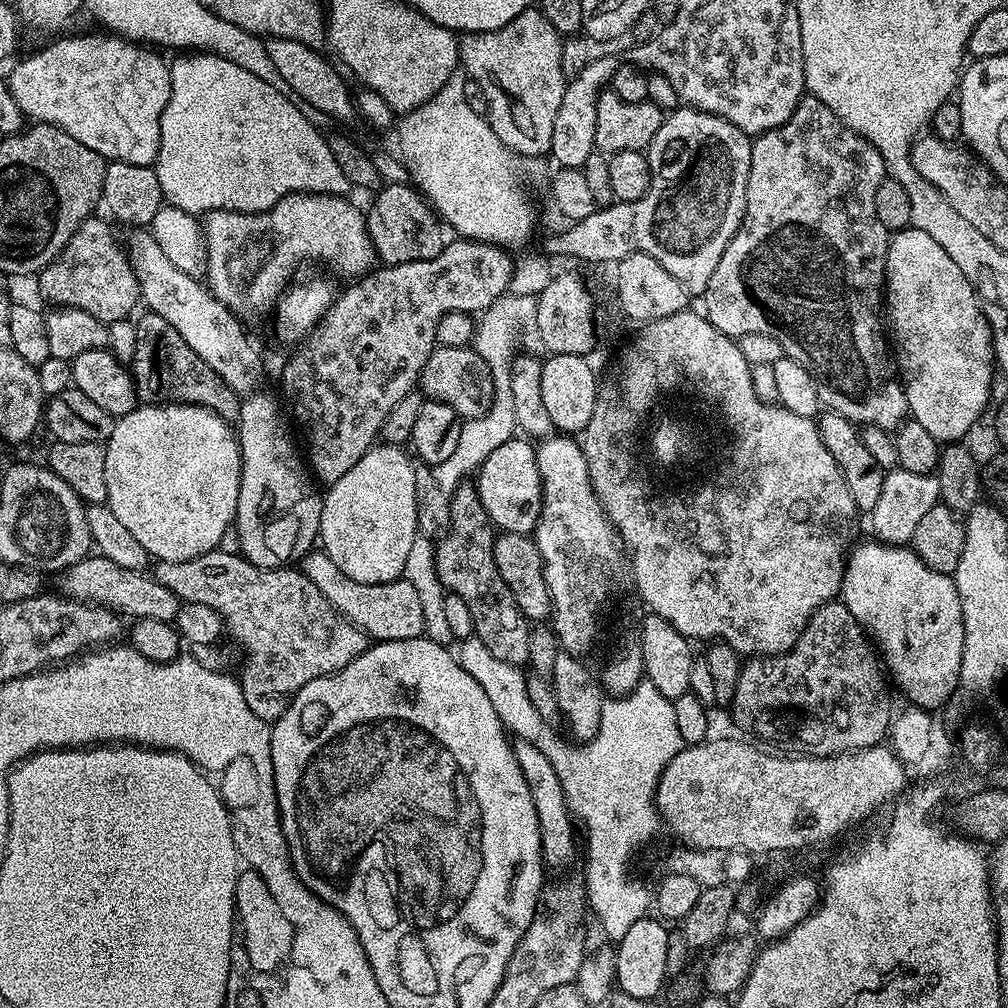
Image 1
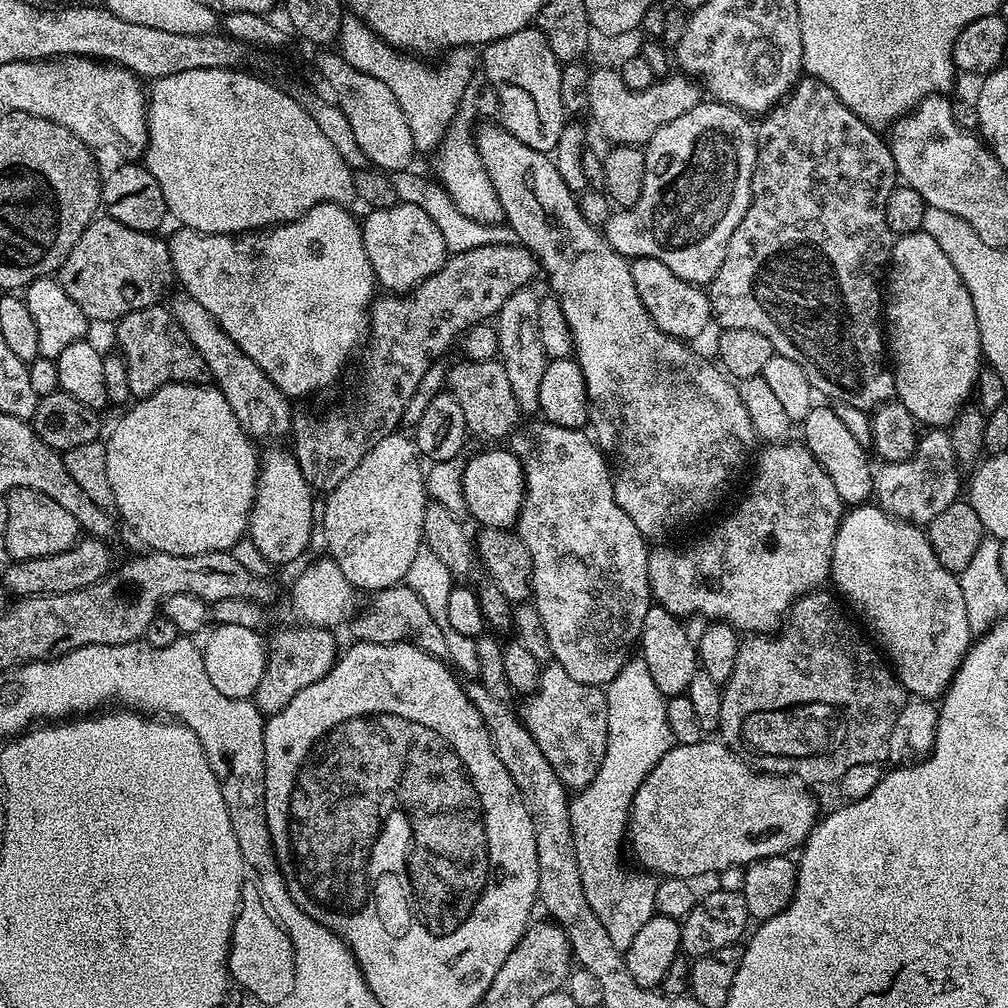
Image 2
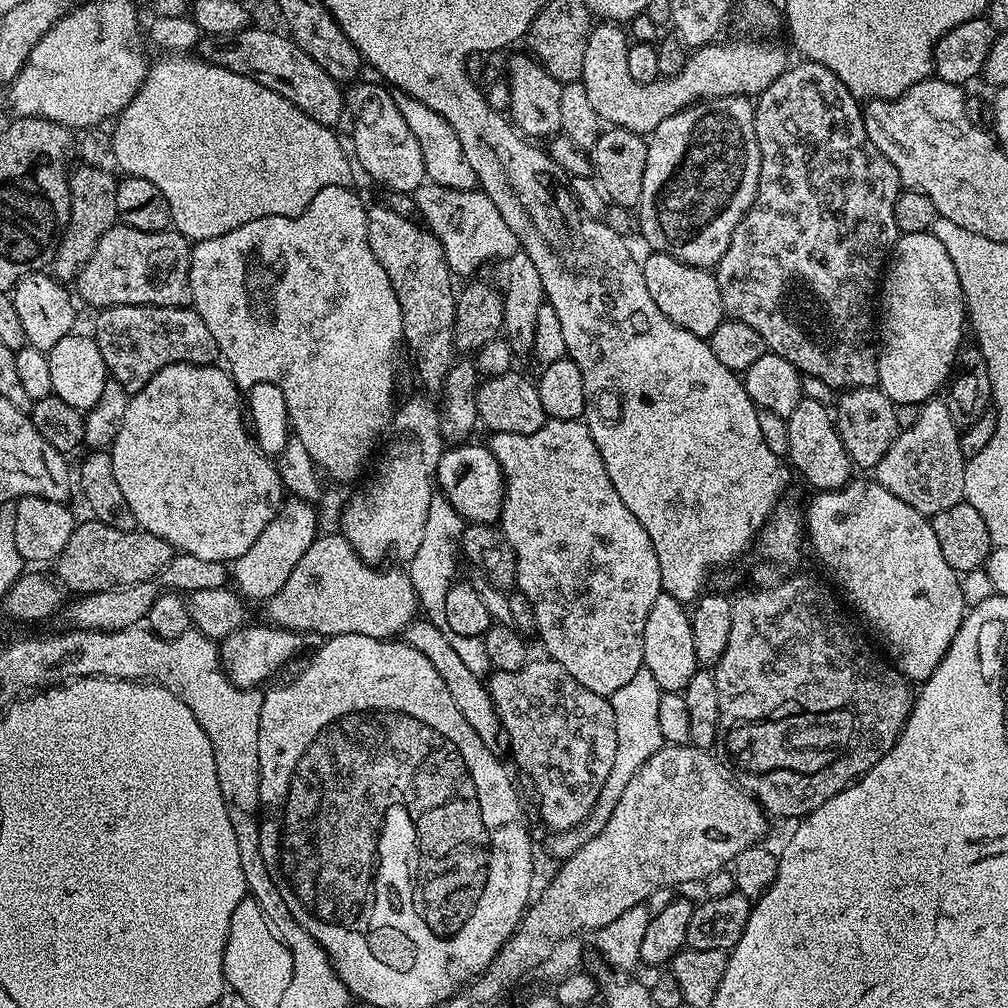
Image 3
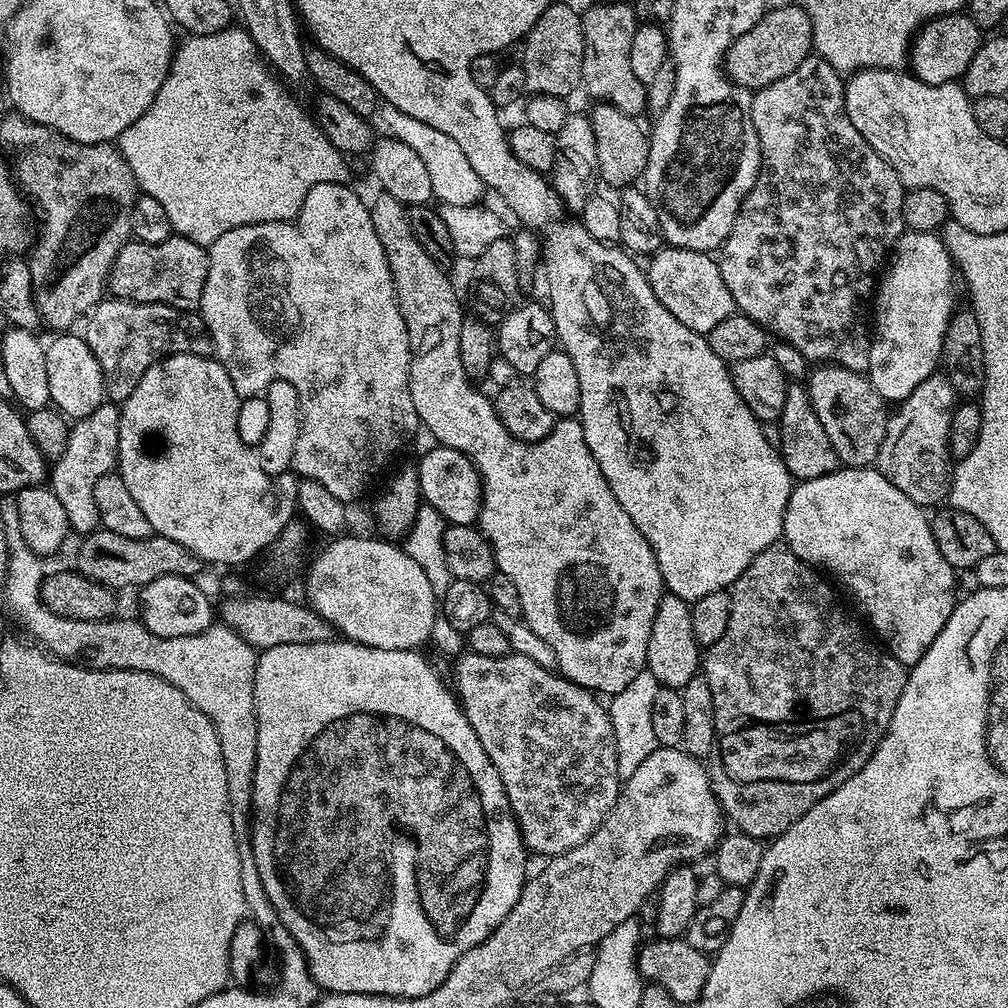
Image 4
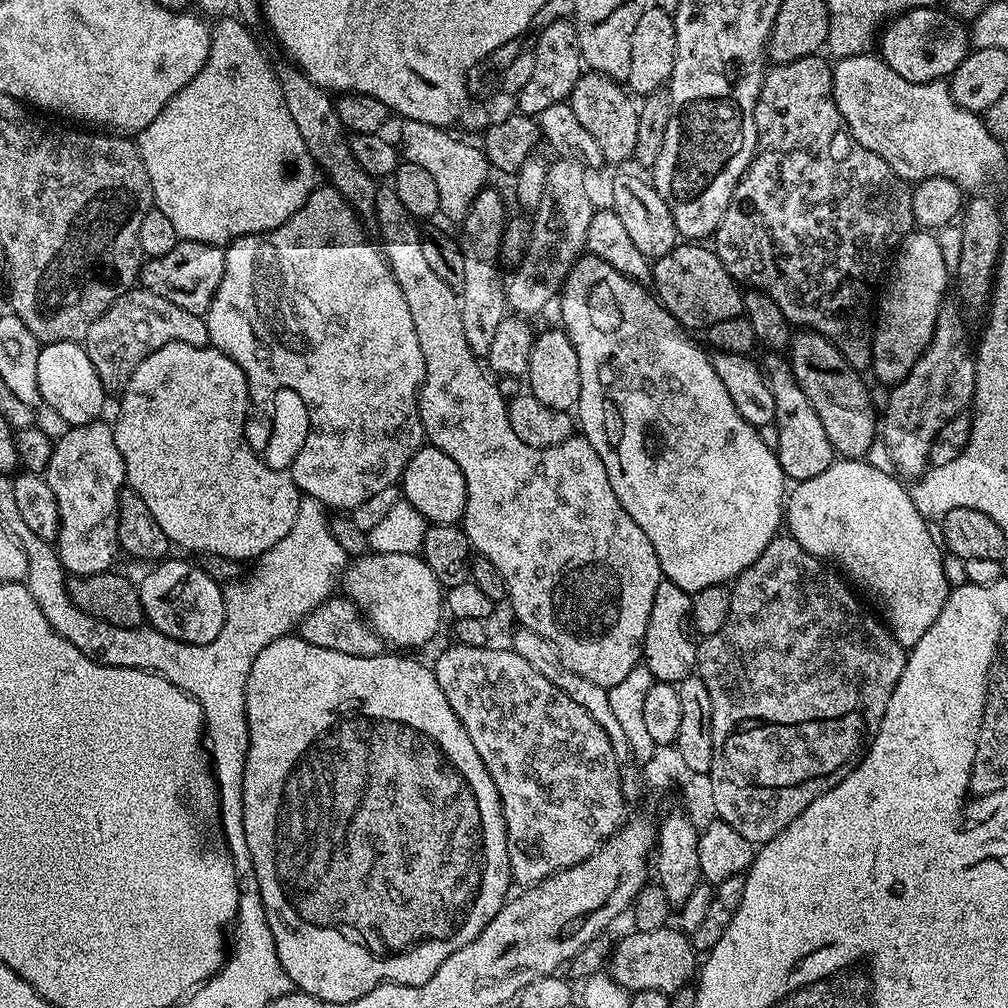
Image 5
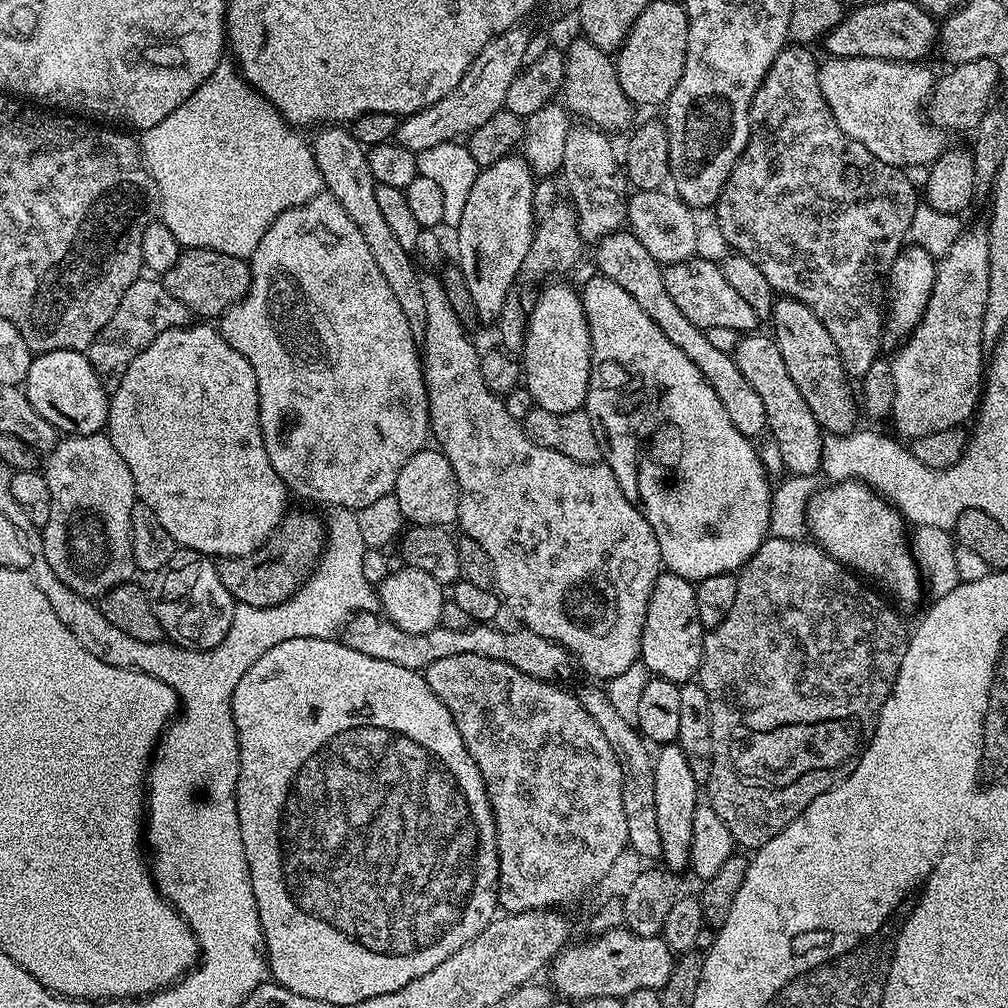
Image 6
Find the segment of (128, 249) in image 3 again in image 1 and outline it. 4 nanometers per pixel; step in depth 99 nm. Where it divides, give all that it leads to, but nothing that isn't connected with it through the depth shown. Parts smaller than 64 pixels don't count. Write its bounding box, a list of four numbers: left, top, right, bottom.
[40,218,141,324]

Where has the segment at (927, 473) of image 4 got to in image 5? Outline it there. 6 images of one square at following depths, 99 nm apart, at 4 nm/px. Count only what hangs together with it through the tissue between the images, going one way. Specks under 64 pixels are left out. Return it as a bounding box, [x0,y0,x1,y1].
[882,303,976,478]

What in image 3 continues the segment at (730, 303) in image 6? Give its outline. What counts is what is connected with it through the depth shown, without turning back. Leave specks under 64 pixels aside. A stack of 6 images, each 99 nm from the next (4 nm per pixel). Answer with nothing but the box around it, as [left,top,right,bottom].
[642,251,726,336]

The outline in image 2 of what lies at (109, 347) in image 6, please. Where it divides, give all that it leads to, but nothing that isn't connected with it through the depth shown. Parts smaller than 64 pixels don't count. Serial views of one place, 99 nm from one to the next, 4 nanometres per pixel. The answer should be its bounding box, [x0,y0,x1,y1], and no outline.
[115,306,209,398]

